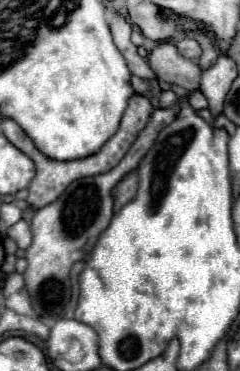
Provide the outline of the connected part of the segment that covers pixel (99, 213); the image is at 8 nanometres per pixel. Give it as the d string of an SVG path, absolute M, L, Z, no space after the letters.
M175 102L171 108L155 108L151 122L143 130L143 134L139 134L139 138L135 140L131 150L125 154L123 162L115 166L115 170L79 180L59 200L35 212L31 220L33 244L25 252L29 266L23 276L25 276L27 292L31 296L31 306L39 316L57 314L57 310L69 302L67 300L71 296L69 270L77 260L83 260L85 254L91 252L91 246L95 246L95 238L99 238L99 234L109 226L111 216L113 216L113 206L115 206L115 198L113 198L115 186L139 166L141 158L151 148L155 134L159 134L159 130L167 126L167 122L173 122L177 114L179 114L179 102Z

